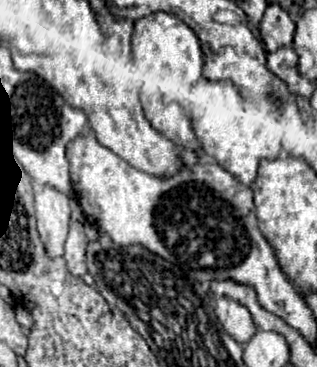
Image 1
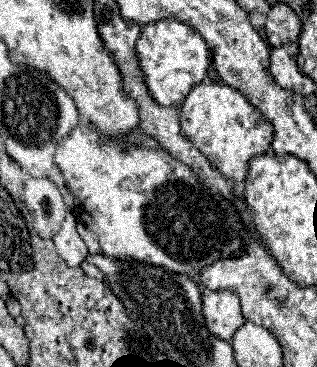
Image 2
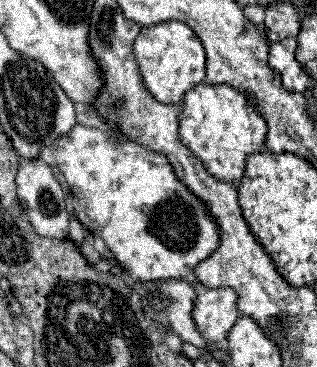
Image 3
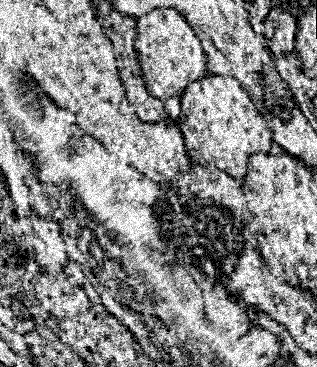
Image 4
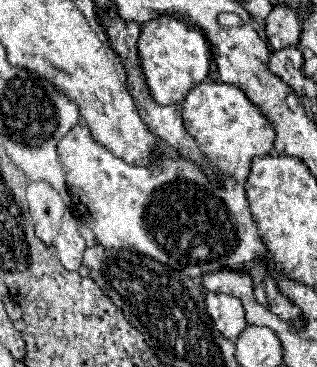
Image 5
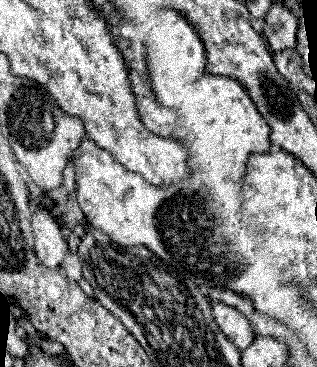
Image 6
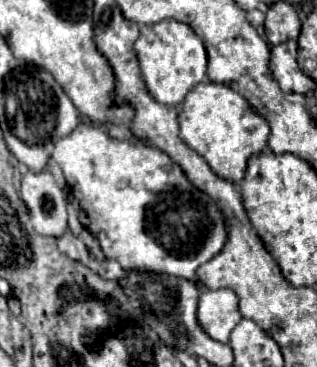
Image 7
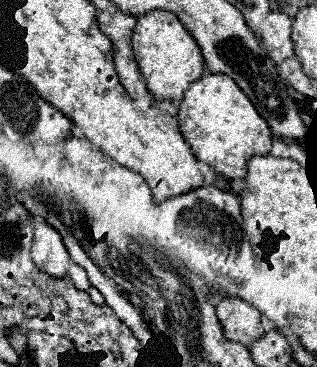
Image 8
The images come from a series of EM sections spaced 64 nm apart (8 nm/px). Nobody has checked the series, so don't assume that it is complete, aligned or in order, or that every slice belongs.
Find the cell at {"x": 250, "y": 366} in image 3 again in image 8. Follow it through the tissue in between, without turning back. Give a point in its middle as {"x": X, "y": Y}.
{"x": 273, "y": 352}

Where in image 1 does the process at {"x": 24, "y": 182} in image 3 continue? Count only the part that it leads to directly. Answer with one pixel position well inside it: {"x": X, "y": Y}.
{"x": 54, "y": 219}

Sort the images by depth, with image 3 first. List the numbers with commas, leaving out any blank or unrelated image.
3, 7, 2, 5, 1, 6, 4, 8

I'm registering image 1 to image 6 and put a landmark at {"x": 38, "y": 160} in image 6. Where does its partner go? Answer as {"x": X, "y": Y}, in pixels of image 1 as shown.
{"x": 42, "y": 157}

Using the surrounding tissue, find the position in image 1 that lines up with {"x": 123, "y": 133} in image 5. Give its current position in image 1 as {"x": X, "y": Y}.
{"x": 130, "y": 135}

